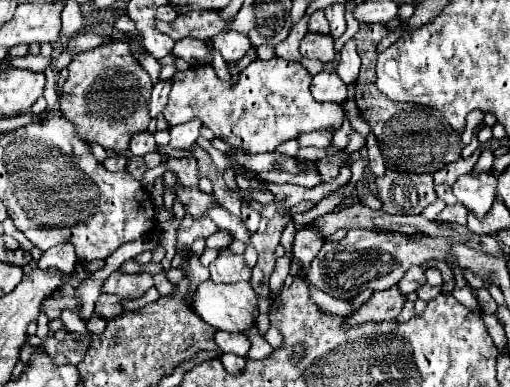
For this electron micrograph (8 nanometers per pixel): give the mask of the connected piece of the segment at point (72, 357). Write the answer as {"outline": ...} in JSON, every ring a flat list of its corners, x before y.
{"outline":[[67,333,63,341,57,341,55,337,47,337,47,341,43,341,43,347,47,347,47,355,59,365,77,365,89,345,89,341,79,333]]}

